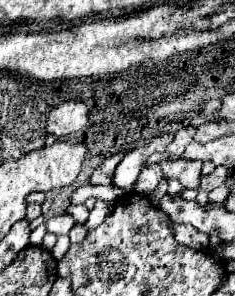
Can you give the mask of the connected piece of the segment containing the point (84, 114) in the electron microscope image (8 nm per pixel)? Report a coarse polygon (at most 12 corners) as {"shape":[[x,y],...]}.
{"shape":[[62,102],[48,114],[46,130],[70,140],[88,124],[82,102]]}

